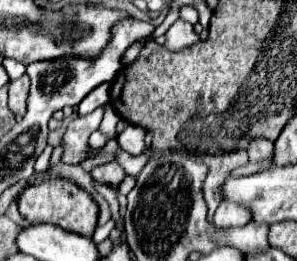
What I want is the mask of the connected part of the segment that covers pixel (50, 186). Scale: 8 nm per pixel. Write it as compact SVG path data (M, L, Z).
M45 179L39 183L33 183L23 189L23 193L17 199L19 213L25 221L37 225L37 223L51 223L65 231L75 231L79 235L91 237L97 225L97 203L87 195L81 187L77 187L73 181L67 179Z

